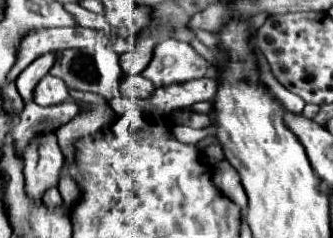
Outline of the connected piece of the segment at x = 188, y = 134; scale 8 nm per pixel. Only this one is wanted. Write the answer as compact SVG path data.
M176 125L172 127L172 137L178 139L180 143L200 143L204 137L210 137L216 131L216 127L211 125L206 129L192 129L192 127L186 127L186 125Z

